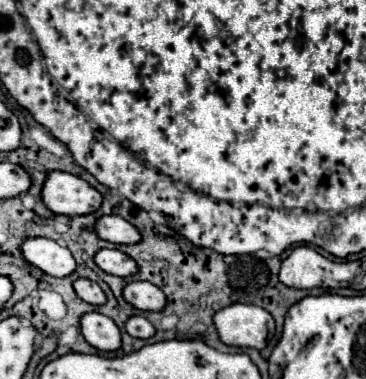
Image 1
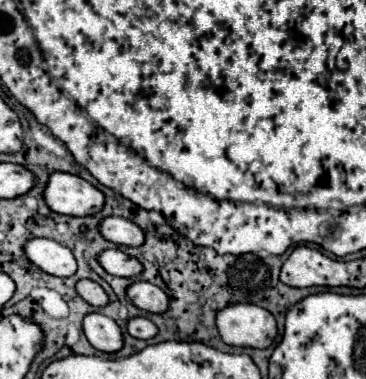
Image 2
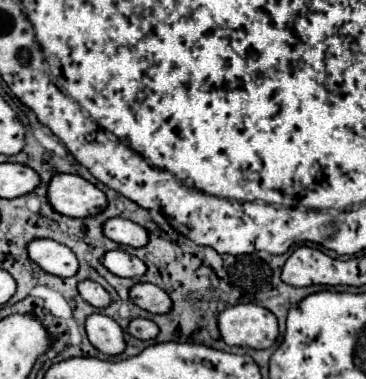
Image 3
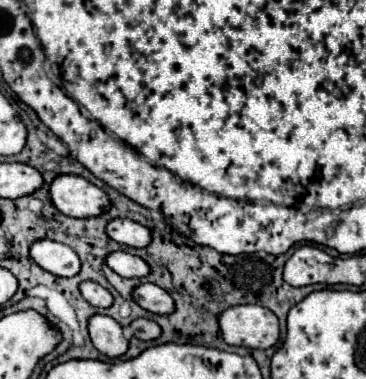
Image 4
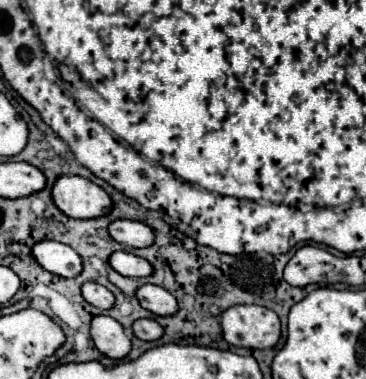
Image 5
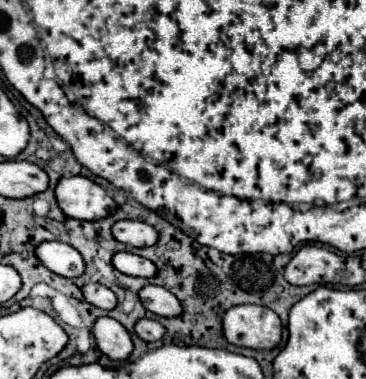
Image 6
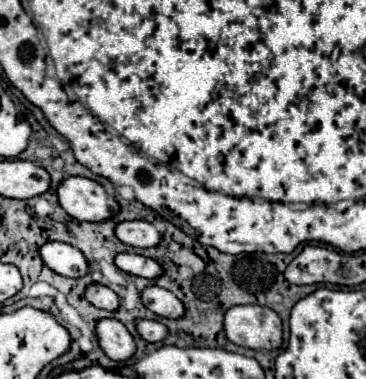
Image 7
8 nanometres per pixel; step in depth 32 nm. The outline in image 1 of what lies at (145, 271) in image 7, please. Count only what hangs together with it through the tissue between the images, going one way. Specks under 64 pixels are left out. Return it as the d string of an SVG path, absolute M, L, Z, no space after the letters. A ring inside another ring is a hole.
M100 250L96 256L94 256L96 264L108 272L108 274L114 274L114 276L122 276L122 278L128 278L128 276L134 276L138 272L138 264L126 256L124 252L120 250Z

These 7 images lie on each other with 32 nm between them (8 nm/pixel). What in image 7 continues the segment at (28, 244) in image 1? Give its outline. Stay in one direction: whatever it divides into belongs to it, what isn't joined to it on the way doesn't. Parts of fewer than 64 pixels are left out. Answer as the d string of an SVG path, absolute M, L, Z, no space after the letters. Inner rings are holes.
M46 242L40 248L40 256L48 268L58 272L60 276L68 278L80 278L88 272L88 262L84 254L64 242Z

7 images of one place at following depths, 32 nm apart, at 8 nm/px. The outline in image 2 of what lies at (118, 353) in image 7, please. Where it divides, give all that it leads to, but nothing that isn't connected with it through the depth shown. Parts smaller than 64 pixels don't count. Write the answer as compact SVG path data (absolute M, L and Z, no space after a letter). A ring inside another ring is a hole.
M92 312L84 318L84 334L96 350L106 354L114 354L124 346L124 336L120 326L112 318L100 312Z

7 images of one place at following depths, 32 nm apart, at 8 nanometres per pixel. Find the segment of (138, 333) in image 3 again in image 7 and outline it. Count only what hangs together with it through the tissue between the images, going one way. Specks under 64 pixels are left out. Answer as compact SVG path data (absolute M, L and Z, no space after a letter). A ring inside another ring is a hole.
M142 320L138 324L138 332L146 342L160 342L168 334L168 328L164 328L158 320Z

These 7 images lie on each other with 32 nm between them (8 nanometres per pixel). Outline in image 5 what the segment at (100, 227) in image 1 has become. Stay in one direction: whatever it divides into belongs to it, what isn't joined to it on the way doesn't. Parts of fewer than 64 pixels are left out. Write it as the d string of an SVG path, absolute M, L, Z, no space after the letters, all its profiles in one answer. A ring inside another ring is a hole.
M116 220L110 224L110 236L126 246L132 248L144 248L154 244L154 230L144 224L144 222L136 222L136 220Z

